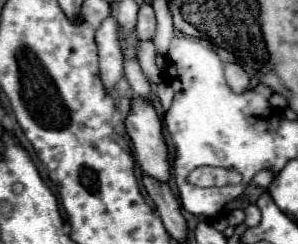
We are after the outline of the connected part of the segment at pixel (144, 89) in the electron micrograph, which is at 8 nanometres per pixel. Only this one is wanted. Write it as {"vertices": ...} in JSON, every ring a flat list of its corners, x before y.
{"vertices":[[124,59,124,75,126,75,132,91,150,103,150,91,152,91,152,87,150,87,150,81,142,73,142,69,140,69,140,65,138,65,136,59]]}

